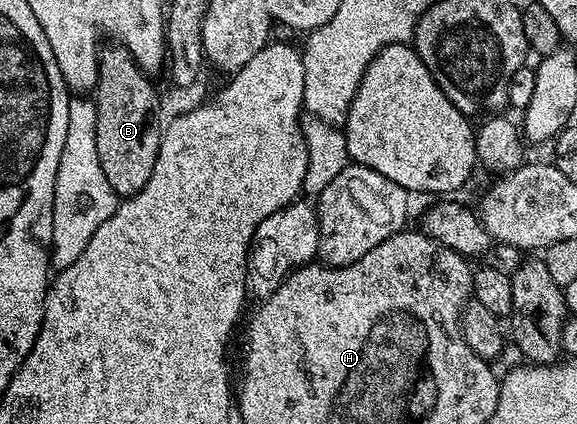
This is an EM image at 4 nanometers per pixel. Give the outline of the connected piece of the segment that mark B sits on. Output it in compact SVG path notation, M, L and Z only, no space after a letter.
M122 46L104 47L99 53L99 81L93 89L97 110L97 158L101 158L101 170L109 178L116 196L126 198L137 194L149 182L153 166L157 162L163 128L159 124L159 96L151 85L152 77L140 68L139 63Z

